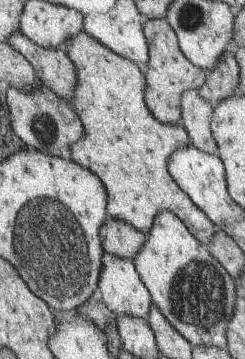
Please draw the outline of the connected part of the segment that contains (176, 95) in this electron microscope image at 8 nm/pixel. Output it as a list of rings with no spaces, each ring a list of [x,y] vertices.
[[[166,18],[145,19],[145,36],[149,43],[149,62],[146,76],[146,99],[149,108],[161,122],[180,124],[183,121],[183,94],[205,85],[208,72],[192,63],[182,51],[177,31]]]

